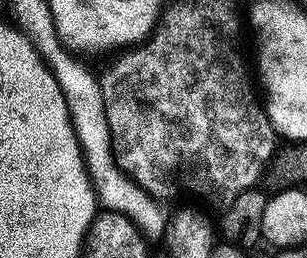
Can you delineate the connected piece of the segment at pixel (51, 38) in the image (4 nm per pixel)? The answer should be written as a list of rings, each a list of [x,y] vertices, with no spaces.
[[[54,33],[32,34],[30,36],[35,51],[43,58],[43,64],[53,73],[61,93],[65,97],[67,113],[71,118],[71,127],[83,153],[83,161],[87,173],[91,177],[91,185],[95,190],[96,200],[106,210],[116,211],[132,220],[136,227],[148,240],[158,240],[169,226],[169,215],[158,202],[156,196],[150,195],[144,187],[131,179],[126,170],[118,166],[113,159],[109,147],[109,129],[105,121],[105,105],[101,101],[101,89],[96,72],[89,71],[67,46]]]

